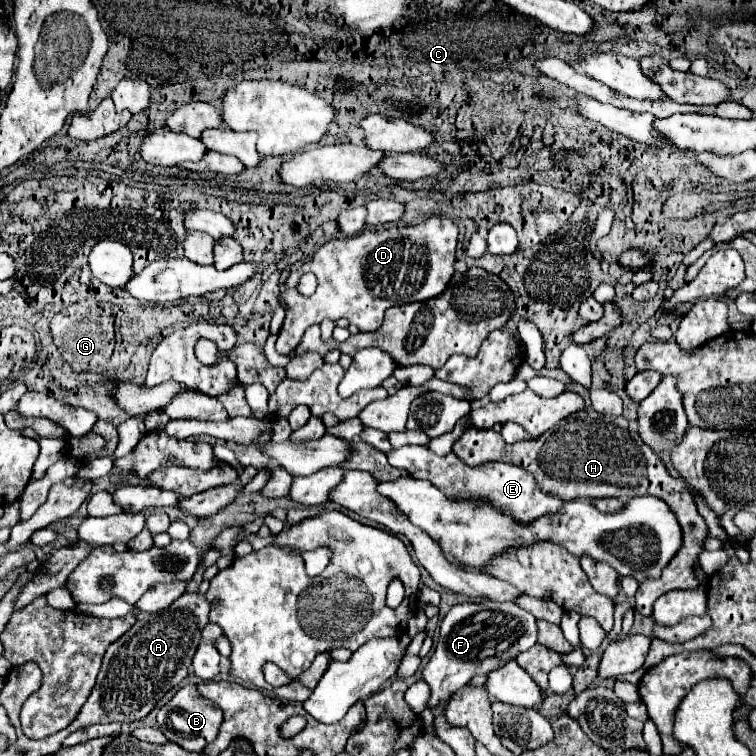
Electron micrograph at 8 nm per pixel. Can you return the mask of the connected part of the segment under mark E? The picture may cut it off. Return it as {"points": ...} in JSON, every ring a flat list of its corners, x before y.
{"points":[[402,446,398,450,386,452,386,456,388,456,390,466,408,472,408,476,412,476,412,478,422,478,422,480,432,482,448,498,460,498,460,492,464,492,464,498,472,496,478,502,492,504,496,510,500,510,502,514,512,518,516,524,526,526,526,524,532,524,534,520,538,520,540,516,552,516,552,514,560,512,560,508,564,504,558,496,544,492,536,484,534,476,520,466,512,466,512,464,504,464,504,462,486,462,476,468,468,468,466,464,462,464,462,460,454,452,450,452,448,456,436,456,426,446]]}

